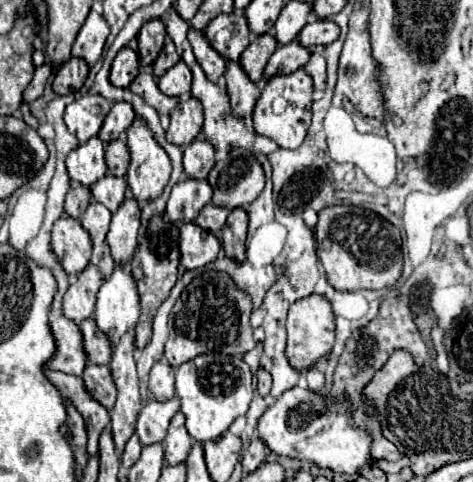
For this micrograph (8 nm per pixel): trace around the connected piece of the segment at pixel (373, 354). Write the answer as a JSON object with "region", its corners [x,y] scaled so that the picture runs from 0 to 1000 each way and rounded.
{"region":[[[820,616],[803,629],[803,649],[791,666],[782,666],[774,678],[765,678],[761,687],[748,687],[744,699],[732,712],[727,732],[719,737],[719,749],[710,757],[706,770],[706,799],[702,799],[702,820],[727,820],[736,815],[744,836],[753,836],[753,886],[778,886],[778,894],[786,894],[791,919],[786,919],[786,952],[816,952],[816,956],[841,956],[850,944],[837,932],[833,919],[825,919],[812,902],[808,902],[808,882],[795,865],[795,849],[774,832],[770,824],[770,803],[786,790],[791,774],[803,770],[803,761],[820,749],[820,741],[837,728],[837,724],[854,724],[863,728],[879,757],[896,757],[905,753],[905,724],[875,674],[875,658],[871,658],[871,624],[867,616]]]}

